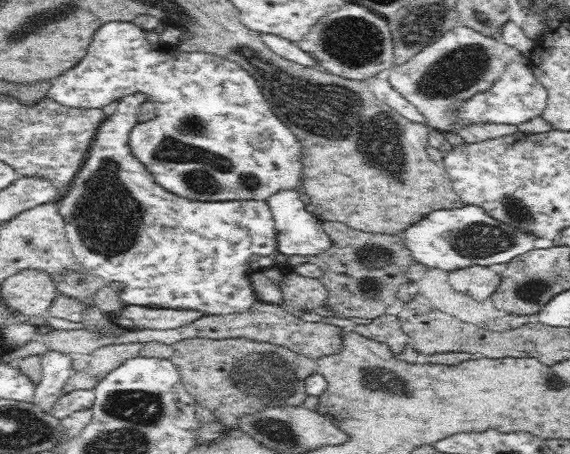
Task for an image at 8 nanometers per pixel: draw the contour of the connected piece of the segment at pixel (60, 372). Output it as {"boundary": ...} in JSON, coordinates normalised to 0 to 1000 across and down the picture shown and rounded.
{"boundary":[[[79,771],[67,784],[74,811],[72,841],[60,855],[60,890],[88,907],[105,872],[105,855],[128,824],[125,784],[107,771]]]}

